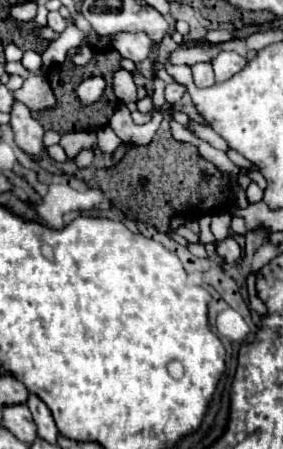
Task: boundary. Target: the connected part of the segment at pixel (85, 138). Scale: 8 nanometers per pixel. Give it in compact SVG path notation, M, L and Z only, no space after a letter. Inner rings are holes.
M69 133L69 135L63 135L59 145L65 149L69 159L75 159L75 155L81 149L95 145L95 133Z

